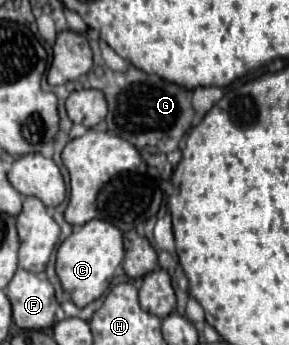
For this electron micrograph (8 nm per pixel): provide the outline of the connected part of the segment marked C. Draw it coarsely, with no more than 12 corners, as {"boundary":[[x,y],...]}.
{"boundary":[[90,220],[60,244],[56,274],[84,308],[124,258],[122,232]]}

